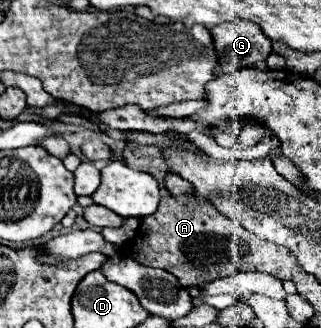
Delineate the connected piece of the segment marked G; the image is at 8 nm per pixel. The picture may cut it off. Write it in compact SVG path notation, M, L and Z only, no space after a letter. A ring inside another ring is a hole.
M232 21L216 25L212 31L216 51L220 53L220 65L216 75L226 75L244 67L252 67L258 61L266 61L272 53L270 39L250 21Z

